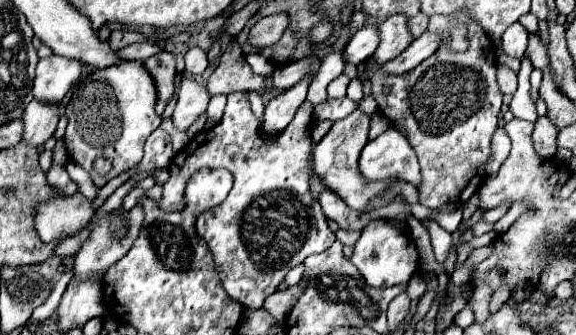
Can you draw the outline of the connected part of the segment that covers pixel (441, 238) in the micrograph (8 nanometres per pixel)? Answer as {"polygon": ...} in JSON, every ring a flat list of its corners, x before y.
{"polygon":[[434,220,428,221,428,232,431,237,435,258,437,262,443,264,448,253,453,247,452,236,450,233,441,228]]}

